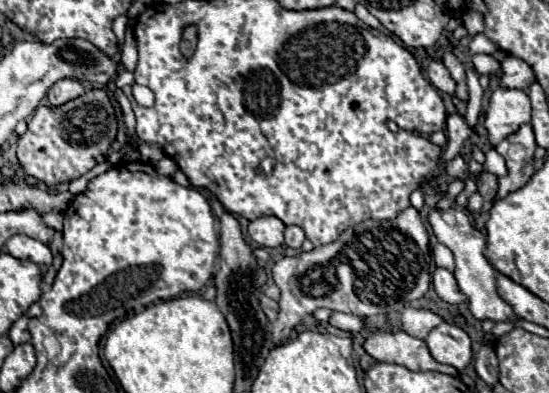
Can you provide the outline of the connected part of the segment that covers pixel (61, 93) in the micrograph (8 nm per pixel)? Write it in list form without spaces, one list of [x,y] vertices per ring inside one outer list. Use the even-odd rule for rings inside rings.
[[[63,78],[63,80],[57,80],[49,92],[47,92],[47,98],[51,102],[51,106],[61,106],[77,96],[81,96],[85,92],[85,88],[81,86],[79,80],[71,80],[71,78]]]

